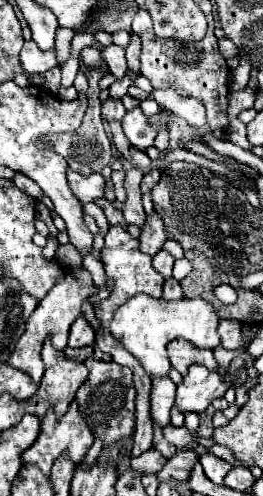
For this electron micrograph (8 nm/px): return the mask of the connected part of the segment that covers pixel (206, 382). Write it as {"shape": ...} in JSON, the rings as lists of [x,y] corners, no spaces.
{"shape":[[[190,365],[186,377],[178,385],[176,407],[194,413],[202,413],[214,399],[224,397],[232,383],[216,371],[208,371],[204,365]]]}

